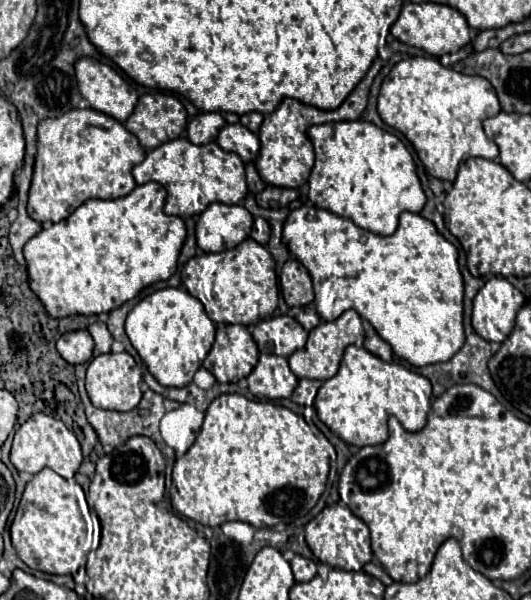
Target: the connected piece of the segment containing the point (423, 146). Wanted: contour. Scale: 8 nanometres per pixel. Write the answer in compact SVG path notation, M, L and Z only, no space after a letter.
M431 56L409 57L398 62L384 78L378 96L380 118L408 138L430 176L450 182L454 182L462 160L474 156L486 160L498 158L498 146L482 130L482 120L498 112L500 104L488 80L444 68Z

